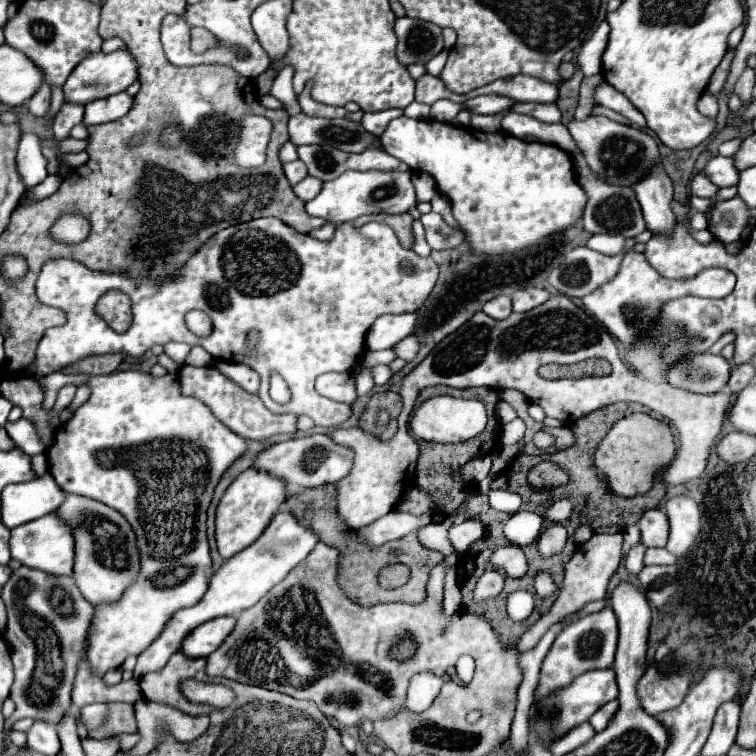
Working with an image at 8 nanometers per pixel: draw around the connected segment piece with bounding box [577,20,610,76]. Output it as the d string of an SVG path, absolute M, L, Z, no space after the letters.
M606 20L602 21L587 42L581 46L581 52L577 56L577 62L585 76L601 74L601 62L603 52L607 46L607 36L610 34L610 26Z

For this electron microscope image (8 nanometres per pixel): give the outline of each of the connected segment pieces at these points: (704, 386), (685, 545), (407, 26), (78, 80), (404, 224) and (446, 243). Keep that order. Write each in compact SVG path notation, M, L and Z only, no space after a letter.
M691 354L667 370L667 384L695 394L715 394L727 390L731 364L719 354Z
M675 496L667 500L665 506L661 508L667 510L669 524L671 524L667 550L675 556L687 554L695 546L697 536L701 532L701 518L703 518L701 508L689 496Z
M409 16L397 18L395 34L399 38L397 58L405 66L413 62L425 64L429 58L437 56L443 50L441 28L431 22L409 18Z
M123 48L123 50L111 52L111 54L97 52L97 54L89 54L87 58L83 58L83 62L79 62L79 66L67 78L67 82L63 86L63 92L65 92L65 100L75 102L75 104L87 104L91 100L109 98L111 94L123 92L135 80L137 80L137 62L129 54L129 50Z
M389 214L363 216L363 218L355 220L355 226L365 224L365 222L371 222L371 220L389 224L389 226L395 230L395 234L397 234L397 238L399 238L399 242L401 242L401 246L403 246L403 248L411 248L411 246L413 246L413 234L411 234L411 224L413 224L413 218L411 218L409 214L397 214L397 216L389 216Z
M435 212L423 214L419 220L421 220L423 228L425 228L425 238L427 238L427 242L429 242L429 246L433 250L455 248L455 246L459 246L459 244L465 242L463 232L449 228L443 222L443 218L439 218L439 214L435 214Z

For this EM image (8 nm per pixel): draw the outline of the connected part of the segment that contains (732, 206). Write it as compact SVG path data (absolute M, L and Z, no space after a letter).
M735 196L731 200L717 202L717 208L713 210L711 232L715 234L717 240L721 240L723 244L729 244L739 240L749 220L751 220L751 214L747 204L739 196Z

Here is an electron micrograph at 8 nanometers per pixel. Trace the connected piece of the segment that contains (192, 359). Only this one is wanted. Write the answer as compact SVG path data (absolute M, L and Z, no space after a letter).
M195 346L187 356L187 364L191 364L191 366L209 366L211 362L213 362L211 354L207 354L201 346Z

